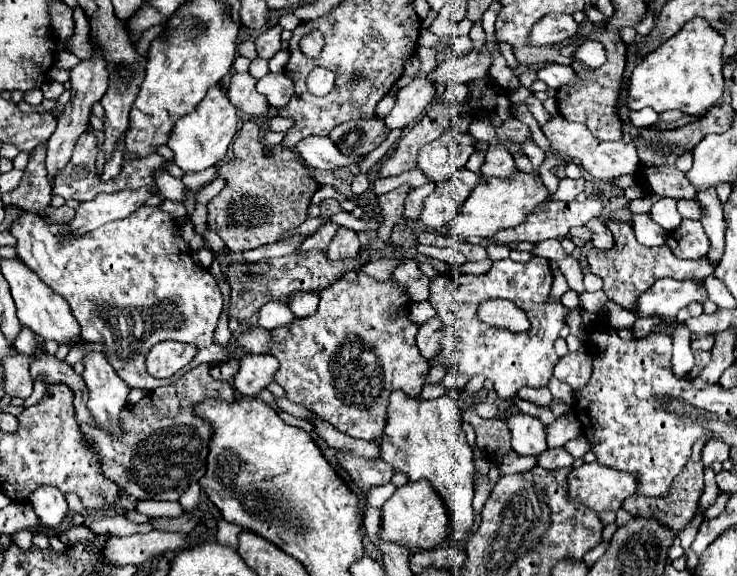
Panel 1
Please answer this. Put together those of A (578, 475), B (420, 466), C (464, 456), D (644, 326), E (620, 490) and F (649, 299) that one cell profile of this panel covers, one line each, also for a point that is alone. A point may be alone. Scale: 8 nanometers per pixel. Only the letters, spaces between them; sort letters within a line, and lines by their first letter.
A E
B C
D
F

